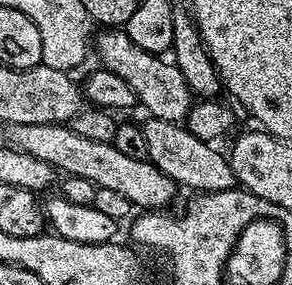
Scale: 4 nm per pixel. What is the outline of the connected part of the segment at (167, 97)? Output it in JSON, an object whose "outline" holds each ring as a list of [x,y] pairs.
{"outline":[[[124,30],[99,31],[96,36],[96,52],[102,55],[101,67],[112,70],[112,74],[120,74],[120,78],[124,78],[128,86],[132,86],[138,104],[146,107],[146,112],[151,117],[170,123],[185,121],[190,108],[196,102],[196,97],[188,82],[184,82],[184,74],[180,74],[177,64],[161,55],[140,50]]]}

